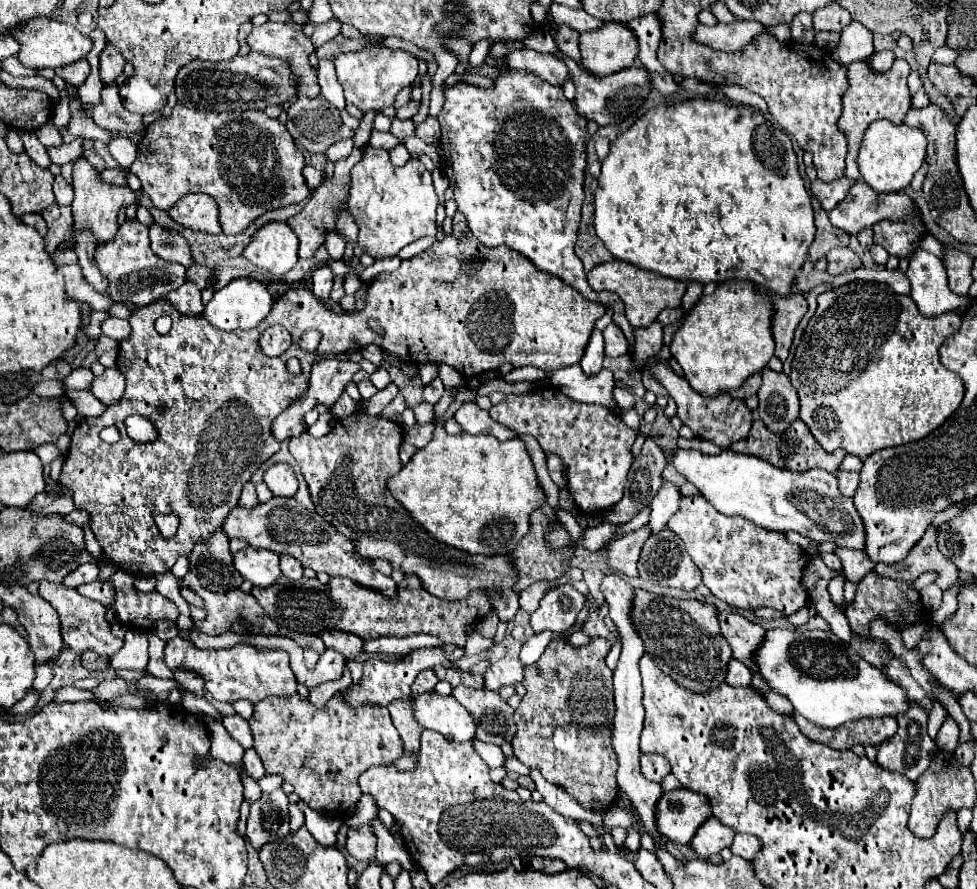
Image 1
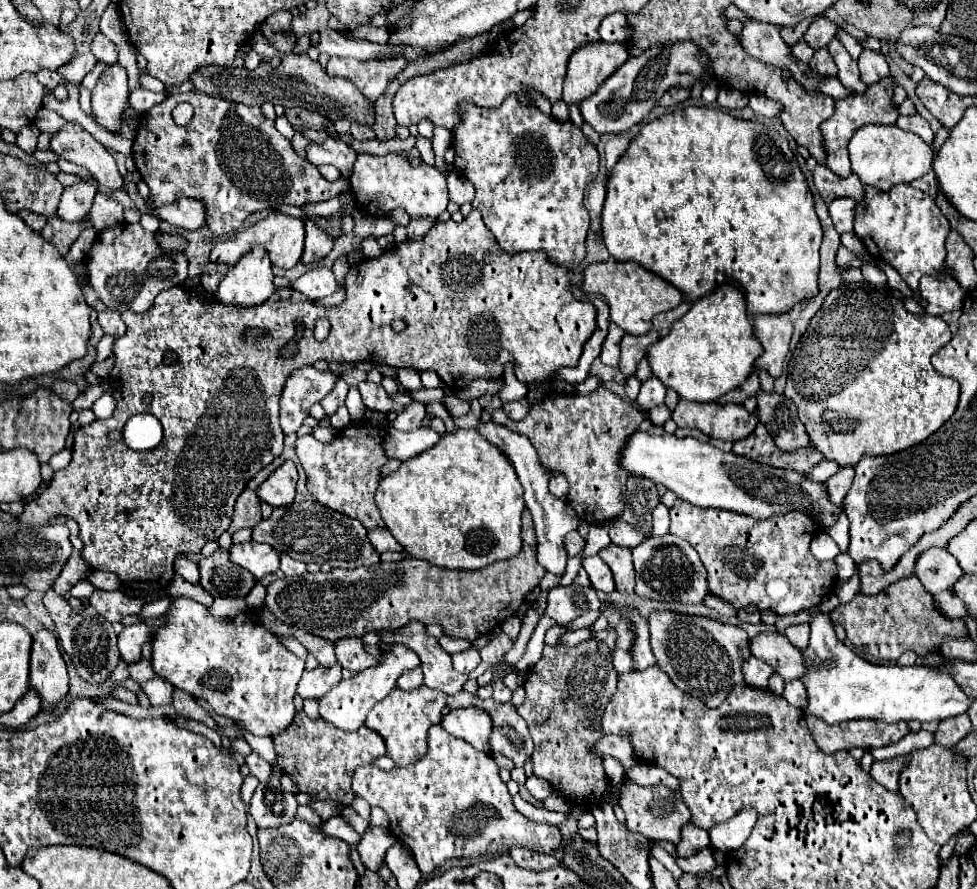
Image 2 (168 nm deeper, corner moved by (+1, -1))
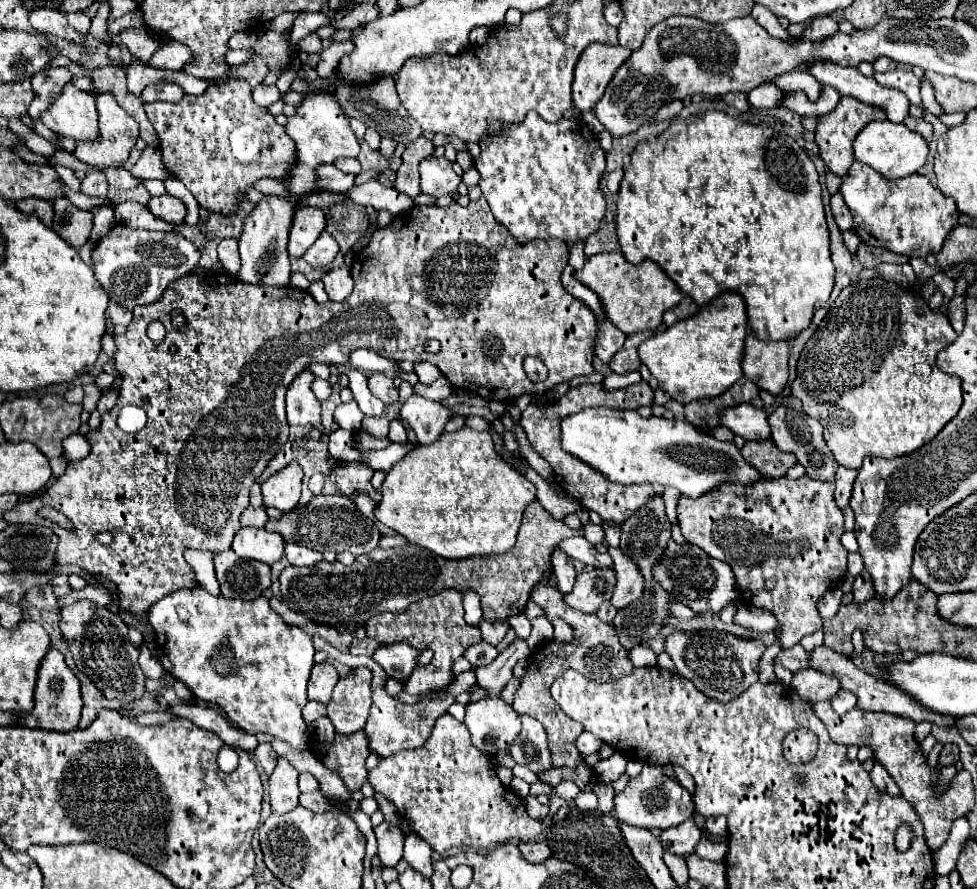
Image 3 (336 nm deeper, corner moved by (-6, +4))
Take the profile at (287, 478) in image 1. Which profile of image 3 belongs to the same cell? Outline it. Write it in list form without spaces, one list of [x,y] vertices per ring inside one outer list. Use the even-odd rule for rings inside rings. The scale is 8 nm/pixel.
[[[292,461],[282,471],[264,481],[262,483],[264,507],[276,507],[280,511],[294,509],[300,499],[302,477],[304,477],[302,467],[296,461]]]

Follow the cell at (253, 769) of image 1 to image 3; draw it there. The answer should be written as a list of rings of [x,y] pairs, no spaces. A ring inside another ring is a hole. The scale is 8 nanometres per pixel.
[[[260,743],[256,749],[254,749],[254,757],[256,761],[262,765],[262,769],[270,775],[276,767],[276,751],[268,745],[268,743]]]

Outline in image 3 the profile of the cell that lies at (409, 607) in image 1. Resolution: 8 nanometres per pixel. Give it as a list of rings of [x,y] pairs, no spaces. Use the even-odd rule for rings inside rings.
[[[532,501],[524,509],[522,525],[518,531],[516,547],[500,557],[468,557],[460,561],[442,559],[416,545],[374,549],[368,555],[360,555],[356,563],[344,567],[342,563],[320,563],[316,567],[300,569],[286,567],[280,573],[282,601],[298,615],[312,619],[318,625],[328,625],[340,633],[354,633],[356,627],[364,625],[376,613],[402,613],[414,601],[436,595],[444,589],[466,591],[472,589],[480,597],[484,621],[506,621],[520,613],[522,597],[524,609],[530,599],[530,591],[540,583],[542,575],[552,567],[550,553],[560,541],[570,537],[582,537],[584,529],[570,529],[564,521],[554,519],[540,501]]]

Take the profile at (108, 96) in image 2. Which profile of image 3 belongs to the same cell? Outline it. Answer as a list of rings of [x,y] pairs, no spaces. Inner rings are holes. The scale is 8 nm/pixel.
[[[100,93],[96,95],[96,107],[98,107],[98,113],[100,113],[100,141],[96,143],[78,143],[76,145],[76,151],[72,153],[76,159],[84,161],[84,163],[90,163],[94,165],[96,169],[104,169],[104,167],[110,167],[110,165],[122,165],[132,147],[136,145],[136,139],[138,139],[138,123],[118,105],[116,97],[112,93]]]

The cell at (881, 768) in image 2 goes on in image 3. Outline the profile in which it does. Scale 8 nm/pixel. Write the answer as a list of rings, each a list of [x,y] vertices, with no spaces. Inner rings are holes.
[[[876,761],[874,769],[870,771],[870,777],[872,777],[872,783],[880,789],[880,791],[886,791],[890,795],[900,795],[900,789],[896,787],[896,781],[892,779],[892,775],[884,769],[884,765],[880,761]]]

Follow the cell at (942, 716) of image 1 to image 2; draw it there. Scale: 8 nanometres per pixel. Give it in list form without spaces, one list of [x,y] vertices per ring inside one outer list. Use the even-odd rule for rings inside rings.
[[[919,730],[919,732],[911,734],[911,742],[913,742],[913,750],[915,748],[929,748],[933,744],[933,734],[927,730]]]

